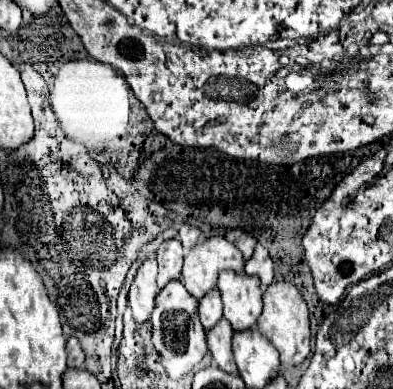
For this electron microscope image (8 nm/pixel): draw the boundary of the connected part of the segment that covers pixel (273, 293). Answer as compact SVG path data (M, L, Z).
M281 281L267 287L267 291L263 293L263 313L257 321L257 331L267 337L267 341L279 351L283 367L301 365L309 357L309 311L301 291L295 285Z

